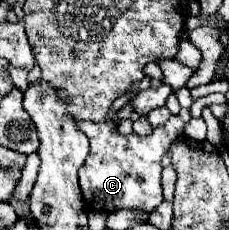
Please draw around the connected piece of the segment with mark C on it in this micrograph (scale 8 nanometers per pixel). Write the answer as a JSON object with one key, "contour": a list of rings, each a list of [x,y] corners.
{"contour":[[[181,110],[177,116],[171,116],[163,128],[153,128],[151,136],[123,136],[113,124],[97,124],[91,120],[77,122],[77,126],[89,138],[91,144],[91,152],[79,168],[79,184],[87,206],[105,212],[113,212],[119,208],[139,208],[153,212],[163,202],[161,156],[169,150],[171,142],[183,132],[189,120],[189,110]]]}

